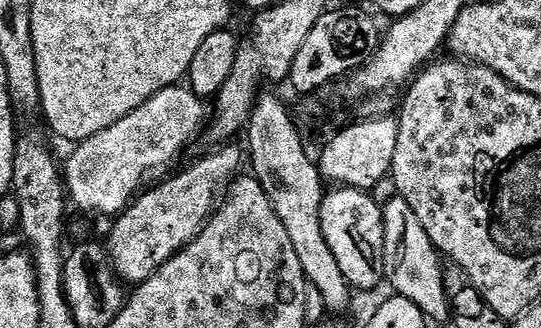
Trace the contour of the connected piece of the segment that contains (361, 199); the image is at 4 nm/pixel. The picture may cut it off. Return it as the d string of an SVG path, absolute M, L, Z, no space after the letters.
M350 186L330 188L323 193L320 220L324 232L324 240L336 256L336 264L340 264L340 272L348 280L348 284L355 290L374 290L384 282L384 220L382 206L374 198L373 193L365 190L353 190Z

